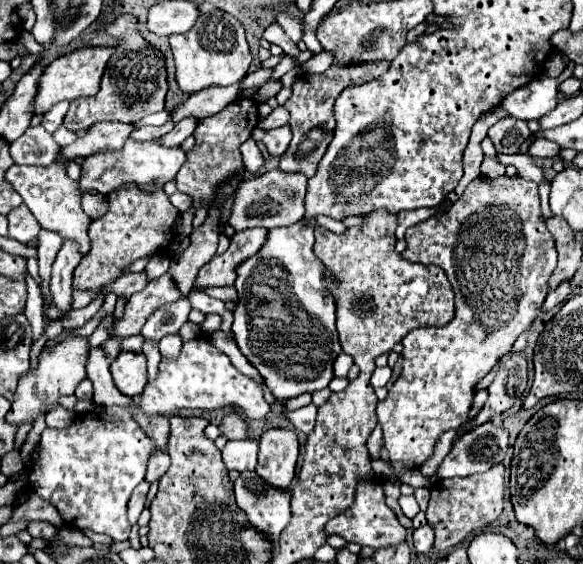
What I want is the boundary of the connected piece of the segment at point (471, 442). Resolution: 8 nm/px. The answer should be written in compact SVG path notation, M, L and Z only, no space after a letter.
M491 422L481 424L453 444L451 452L439 464L437 478L445 480L485 472L503 462L507 450L509 434L501 426L495 426Z

